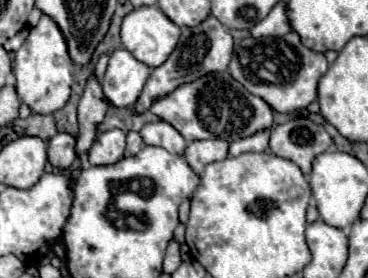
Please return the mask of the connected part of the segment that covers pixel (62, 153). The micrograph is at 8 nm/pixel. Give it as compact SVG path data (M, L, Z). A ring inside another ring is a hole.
M56 134L48 142L48 162L54 168L70 168L72 162L76 160L74 146L76 146L76 138L74 136L70 136L70 134Z

